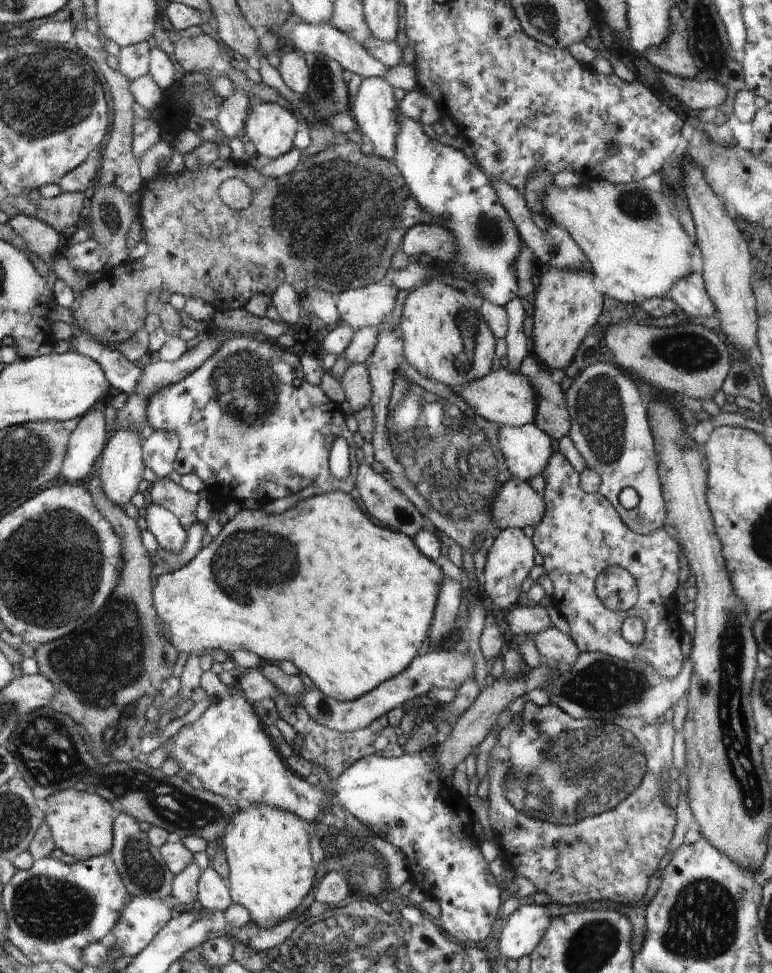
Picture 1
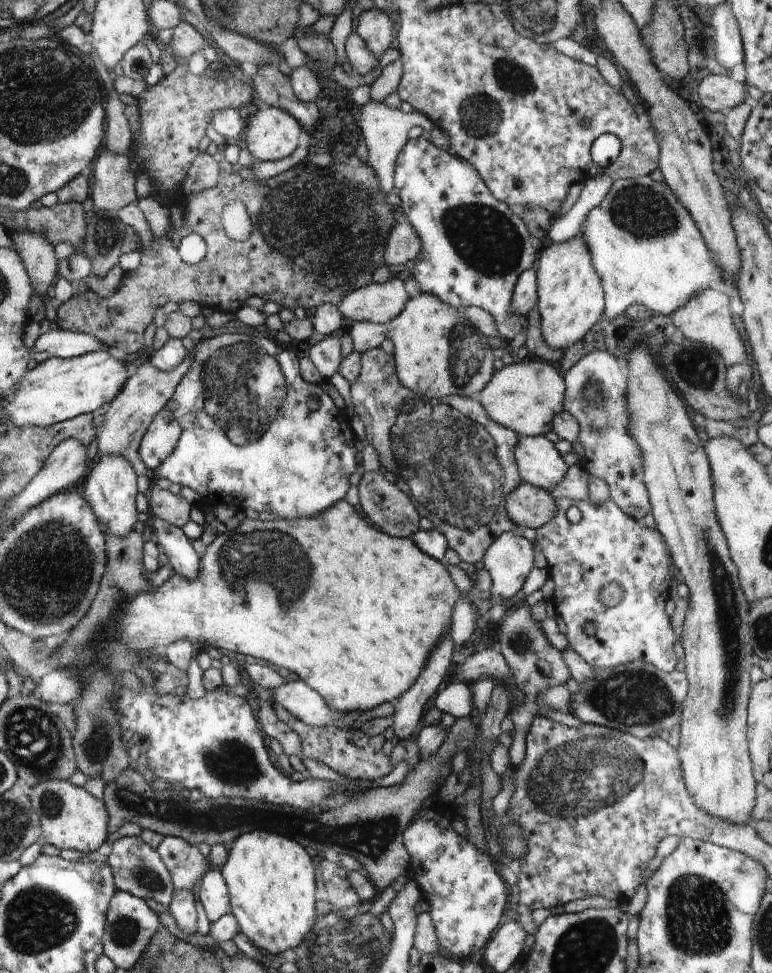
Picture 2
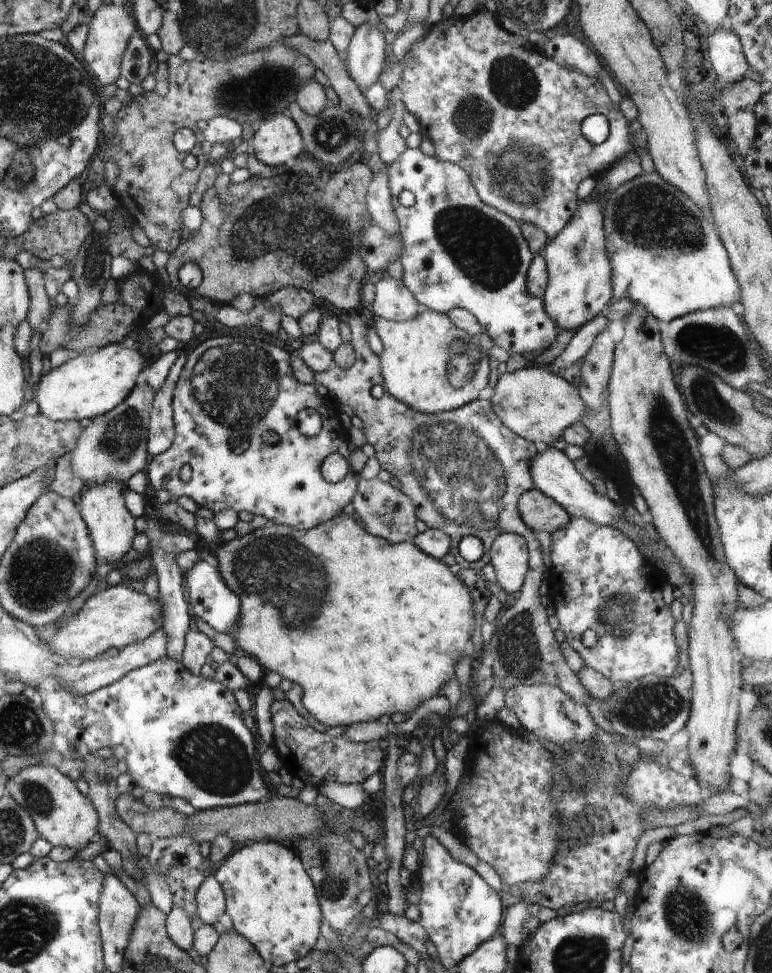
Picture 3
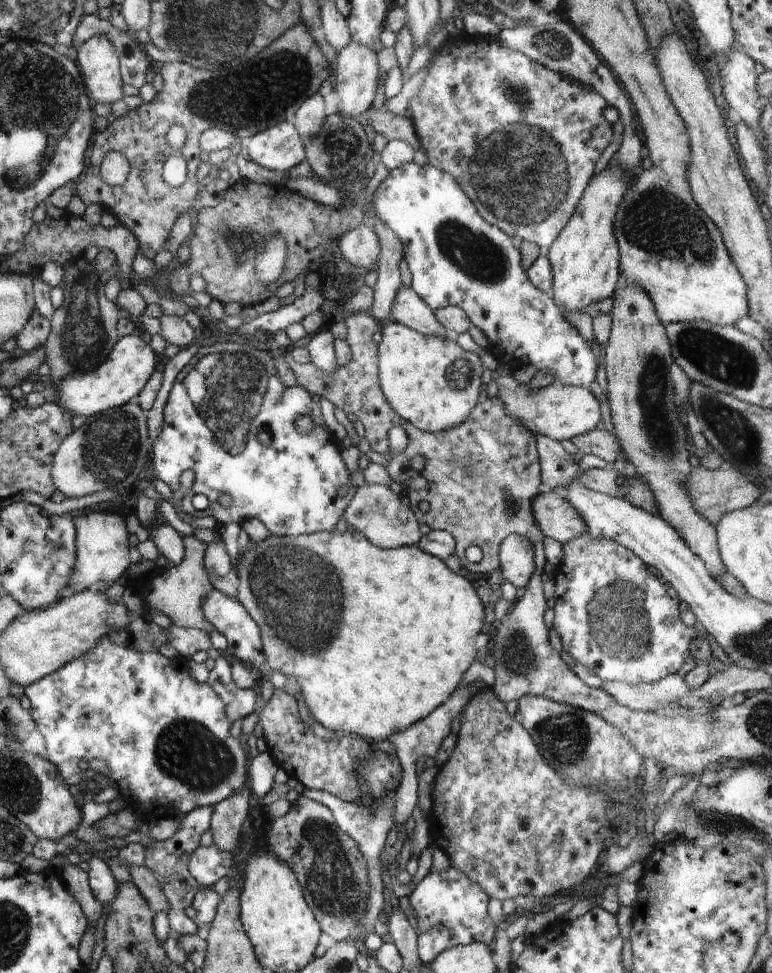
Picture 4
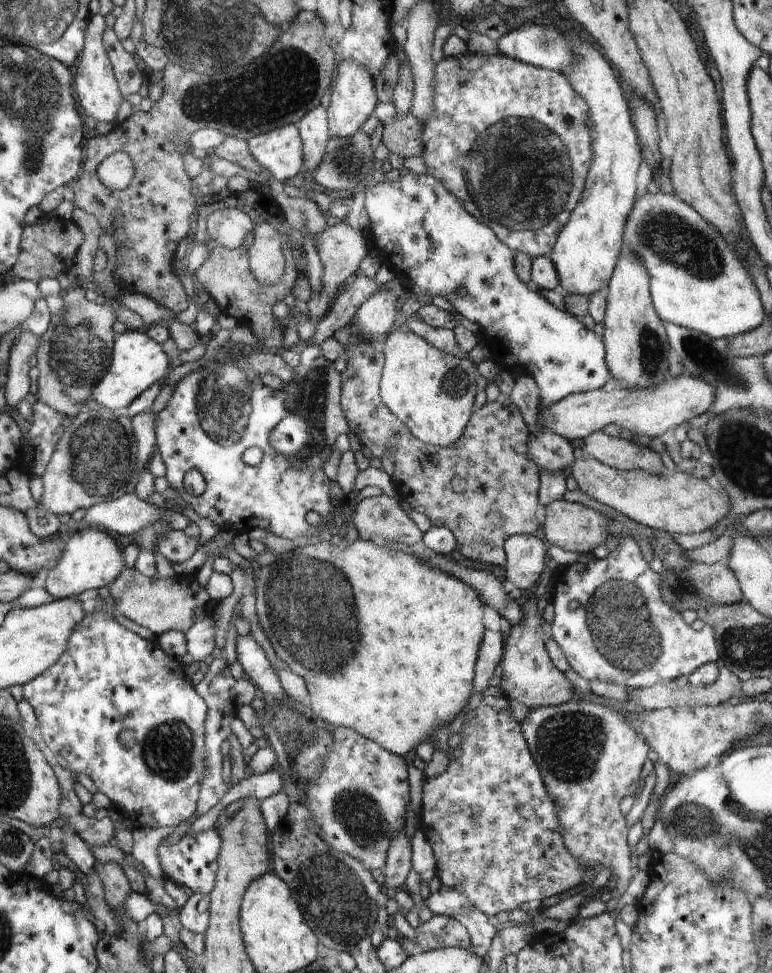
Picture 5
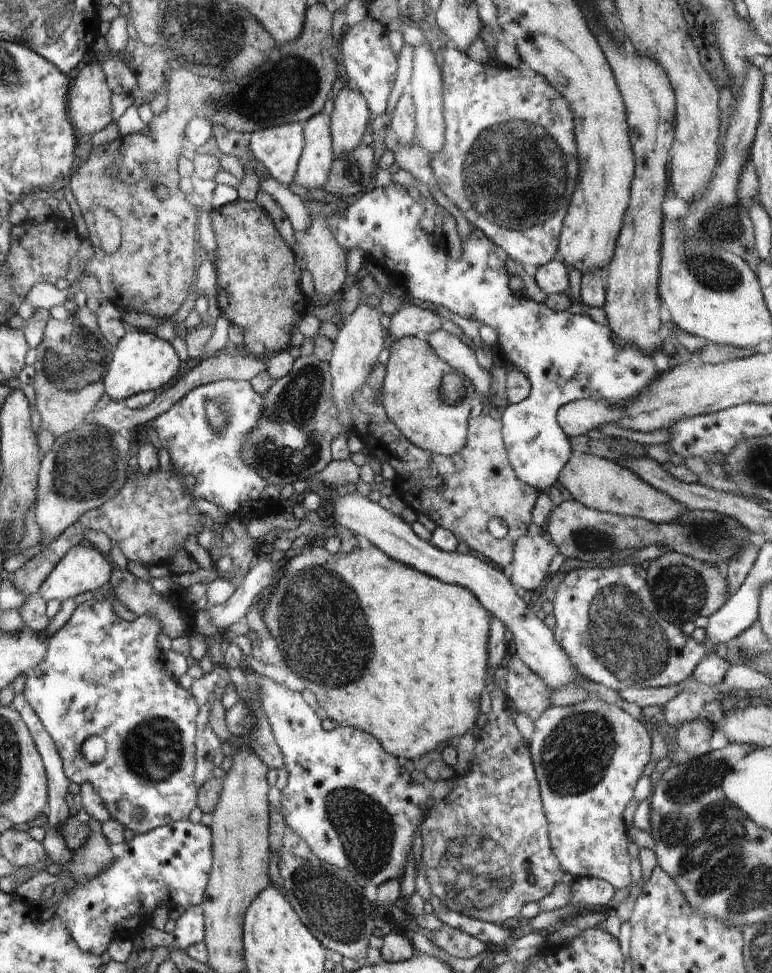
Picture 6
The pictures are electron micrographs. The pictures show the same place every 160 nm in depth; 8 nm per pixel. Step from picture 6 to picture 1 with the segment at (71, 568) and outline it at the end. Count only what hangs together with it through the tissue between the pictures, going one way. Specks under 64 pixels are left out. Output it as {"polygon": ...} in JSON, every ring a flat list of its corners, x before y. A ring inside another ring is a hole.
{"polygon":[[129,428,114,430,99,456,96,467,107,497,110,497,117,505,128,504,130,498,138,492,138,484,144,478,144,463,142,462,142,438,136,434,136,431]]}

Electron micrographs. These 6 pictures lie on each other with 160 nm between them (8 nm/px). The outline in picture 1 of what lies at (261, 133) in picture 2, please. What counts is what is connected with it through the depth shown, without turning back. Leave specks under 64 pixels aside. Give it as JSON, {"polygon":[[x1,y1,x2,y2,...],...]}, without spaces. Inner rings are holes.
{"polygon":[[278,103,255,105,246,123,246,139,252,141,258,155,278,158,292,150,298,122,290,110]]}

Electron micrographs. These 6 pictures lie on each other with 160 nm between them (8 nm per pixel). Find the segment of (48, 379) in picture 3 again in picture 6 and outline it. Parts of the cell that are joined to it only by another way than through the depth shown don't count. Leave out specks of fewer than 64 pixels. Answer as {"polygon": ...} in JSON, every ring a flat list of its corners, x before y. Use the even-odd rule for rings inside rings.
{"polygon":[[149,332,126,333,116,344,109,364,103,389,112,401,123,401,138,393,157,391,176,378,180,370,180,357,172,345]]}

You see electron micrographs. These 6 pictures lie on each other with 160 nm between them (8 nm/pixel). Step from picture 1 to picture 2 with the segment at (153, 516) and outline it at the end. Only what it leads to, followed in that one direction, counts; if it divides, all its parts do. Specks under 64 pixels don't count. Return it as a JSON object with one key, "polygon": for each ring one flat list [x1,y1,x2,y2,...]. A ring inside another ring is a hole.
{"polygon":[[151,517,149,522,153,528,156,542,174,573,192,582,200,572,200,556,192,547,191,541,178,526,170,524,162,518]]}

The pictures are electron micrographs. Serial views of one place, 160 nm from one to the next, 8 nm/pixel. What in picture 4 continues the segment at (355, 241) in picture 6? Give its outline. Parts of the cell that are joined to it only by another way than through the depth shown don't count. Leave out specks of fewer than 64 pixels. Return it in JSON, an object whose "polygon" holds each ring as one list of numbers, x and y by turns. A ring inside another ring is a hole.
{"polygon":[[408,162,398,168,390,170,390,175,380,183,380,186,374,192,372,196,372,206,374,206,374,212,376,216,380,218,380,222,390,228,398,240,402,242,402,258,408,263,408,268,412,274,412,290,416,292,416,295,432,310,438,308,444,308,444,306,455,305,460,306,470,323,479,328,489,340,489,348,497,355,497,360,500,366,509,364,512,359,520,360,523,365,532,364,537,370,544,370,546,374,553,376,554,382,560,382,560,384,566,384,566,386,578,386,590,388,591,383,596,380,596,374,598,372,598,359,593,354,590,344,582,338,582,334,574,326,571,326,562,315,561,309,554,303,552,295,540,292,538,288,535,288,528,279,527,272,521,265,521,252,517,243,515,243,510,236,506,236,506,233,502,232,498,226,490,225,488,221,478,212,477,206,470,200,469,196,466,196,465,192,462,192,461,185,457,180,454,180,453,176,450,176,448,172,444,170,438,170,438,168,432,168,432,166,426,164,419,166,416,162]]}

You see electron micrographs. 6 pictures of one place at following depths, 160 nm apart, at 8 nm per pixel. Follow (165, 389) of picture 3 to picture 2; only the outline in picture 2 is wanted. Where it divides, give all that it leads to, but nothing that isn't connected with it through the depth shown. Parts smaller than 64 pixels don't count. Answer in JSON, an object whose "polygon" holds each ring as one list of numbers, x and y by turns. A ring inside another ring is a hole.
{"polygon":[[162,408,162,411,154,416,149,433,140,448,142,462,146,464,150,474,172,454,179,442,180,434,181,426,171,408]]}

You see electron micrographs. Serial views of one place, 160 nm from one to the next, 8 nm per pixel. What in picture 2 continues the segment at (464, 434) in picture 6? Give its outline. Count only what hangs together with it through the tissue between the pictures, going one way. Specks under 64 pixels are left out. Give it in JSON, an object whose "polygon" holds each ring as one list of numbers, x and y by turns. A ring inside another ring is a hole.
{"polygon":[[421,293,416,298,410,298,400,314,385,324,356,322,348,334,356,345,358,353,382,348,382,344,386,344,386,340,391,340,394,346,393,356,398,382,406,390,418,392,426,400,454,395,476,397,485,390,494,376,494,354,486,344,486,336,478,328,470,326,458,309,444,304,434,294]]}

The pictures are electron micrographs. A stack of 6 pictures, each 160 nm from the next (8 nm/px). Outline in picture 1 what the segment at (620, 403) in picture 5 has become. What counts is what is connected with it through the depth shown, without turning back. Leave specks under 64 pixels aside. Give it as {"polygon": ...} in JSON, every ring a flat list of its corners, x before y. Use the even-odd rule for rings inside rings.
{"polygon":[[508,369,489,372,488,375,461,386,459,393,462,400,465,400,479,417,498,425,522,426,534,422,535,391,519,372,513,373]]}

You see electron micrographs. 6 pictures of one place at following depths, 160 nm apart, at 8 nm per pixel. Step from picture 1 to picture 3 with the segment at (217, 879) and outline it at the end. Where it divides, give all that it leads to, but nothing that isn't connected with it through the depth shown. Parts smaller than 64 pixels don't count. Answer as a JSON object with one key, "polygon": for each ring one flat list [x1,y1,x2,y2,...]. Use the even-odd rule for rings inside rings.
{"polygon":[[213,875,207,876,197,893,197,914,203,924,213,926,224,913,224,892]]}

